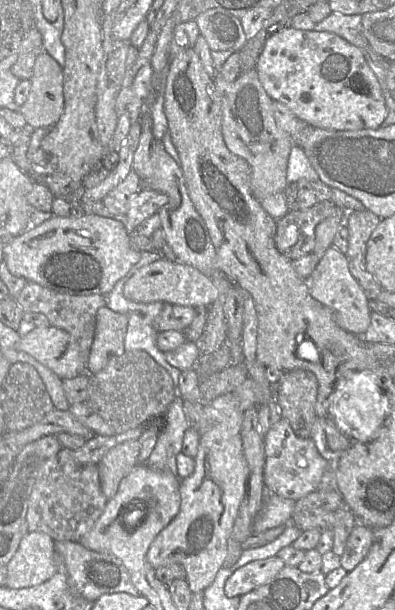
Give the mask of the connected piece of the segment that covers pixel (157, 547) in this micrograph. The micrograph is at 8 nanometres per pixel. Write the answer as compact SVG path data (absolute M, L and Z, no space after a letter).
M233 392L222 394L204 405L195 468L190 476L180 481L179 512L156 536L146 554L154 569L171 563L182 564L192 593L209 587L223 567L228 538L245 495L248 463L241 437L243 413Z

